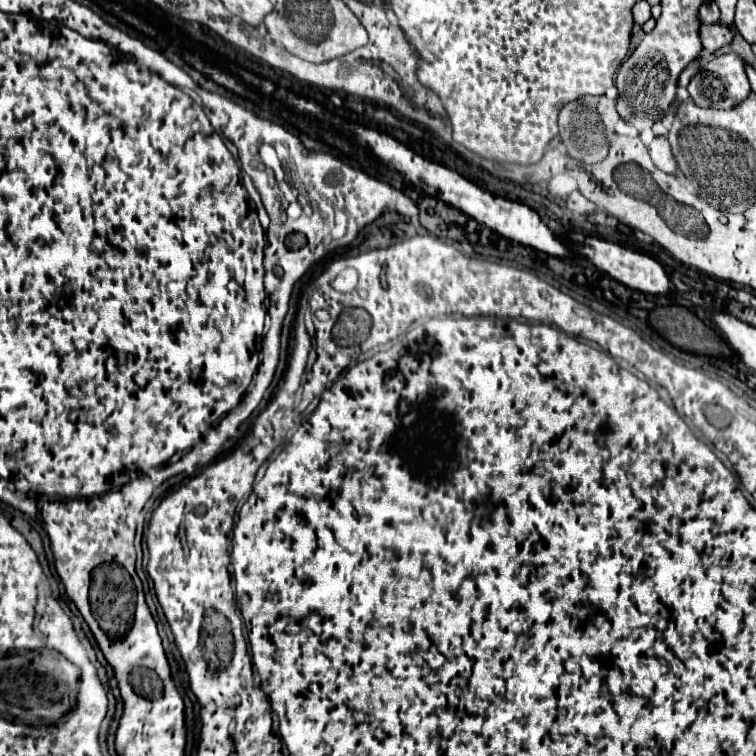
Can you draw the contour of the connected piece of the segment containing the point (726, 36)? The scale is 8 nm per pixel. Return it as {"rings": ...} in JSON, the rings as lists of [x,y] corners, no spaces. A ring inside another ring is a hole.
{"rings":[[[716,22],[716,24],[704,24],[700,28],[700,38],[702,38],[702,44],[704,44],[704,50],[714,54],[718,48],[722,46],[728,46],[734,38],[734,30],[732,26],[726,26],[722,22]]]}

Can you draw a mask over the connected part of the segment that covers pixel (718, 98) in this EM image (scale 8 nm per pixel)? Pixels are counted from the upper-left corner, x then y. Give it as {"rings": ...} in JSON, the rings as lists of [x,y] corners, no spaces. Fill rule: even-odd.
{"rings":[[[734,52],[716,56],[692,78],[688,92],[702,108],[734,108],[752,92],[744,60]]]}

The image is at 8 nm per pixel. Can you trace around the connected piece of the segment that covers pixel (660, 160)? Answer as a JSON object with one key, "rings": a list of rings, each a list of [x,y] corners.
{"rings":[[[660,136],[660,138],[654,138],[654,142],[650,144],[650,156],[652,156],[652,162],[666,174],[676,174],[678,172],[678,164],[676,164],[676,158],[670,150],[670,144],[668,144],[668,138],[666,136]]]}

